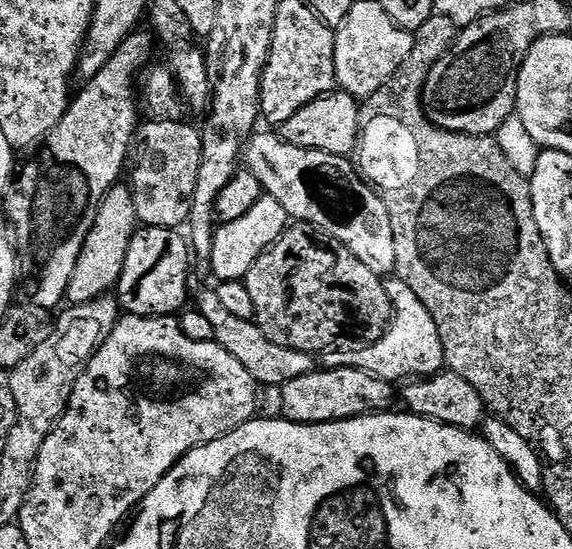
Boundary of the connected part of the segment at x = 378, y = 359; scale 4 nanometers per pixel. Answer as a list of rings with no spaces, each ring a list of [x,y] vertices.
[[[391,277],[386,282],[386,291],[390,303],[394,305],[394,317],[391,318],[384,336],[380,340],[359,345],[357,348],[339,348],[323,353],[320,358],[321,365],[328,370],[356,368],[395,384],[411,376],[419,379],[442,373],[446,366],[446,353],[442,337],[436,328],[436,320],[432,320],[432,312],[428,312],[428,308],[420,304],[420,296],[416,296],[416,292],[412,292],[412,288],[408,288],[408,284],[404,284],[402,278]]]

